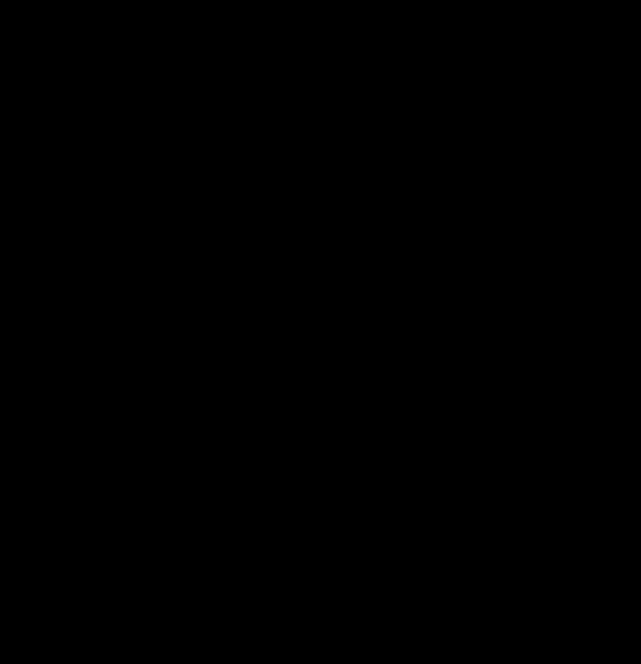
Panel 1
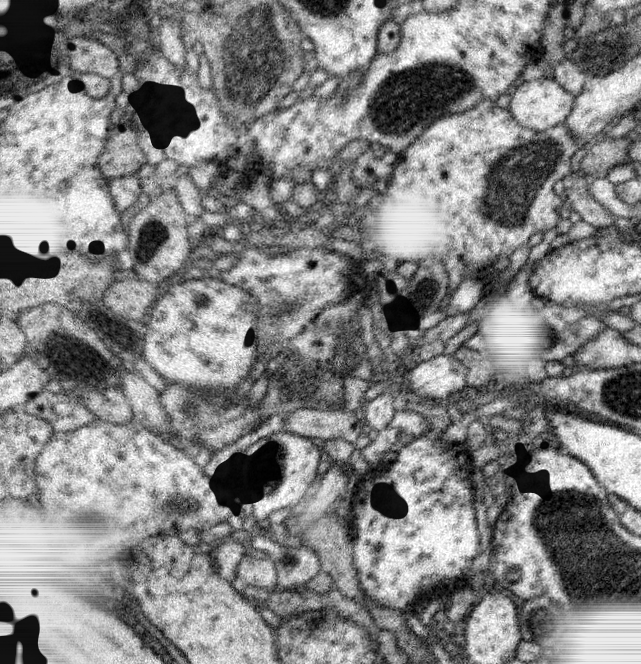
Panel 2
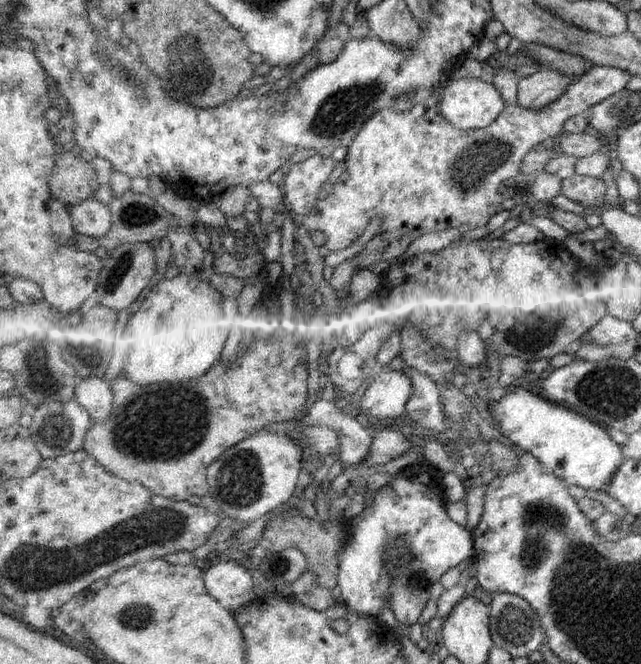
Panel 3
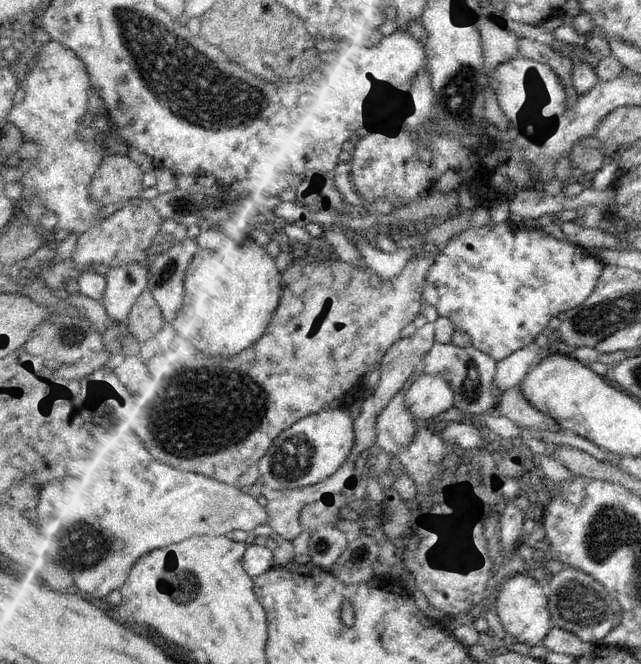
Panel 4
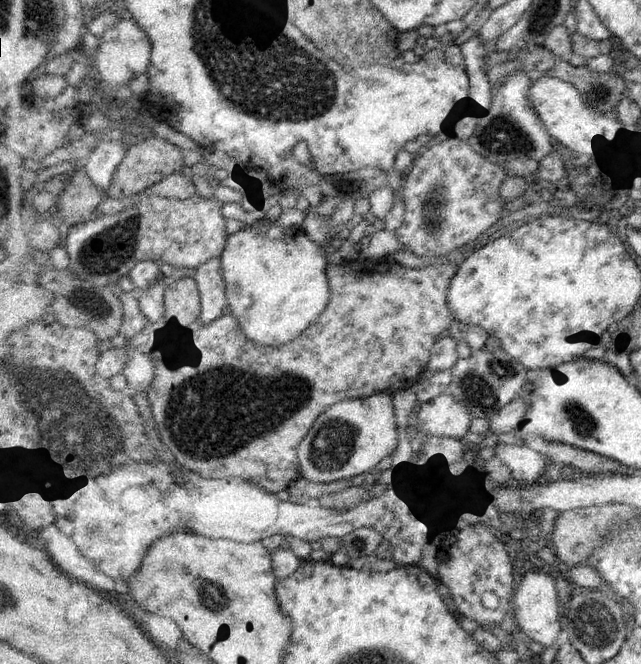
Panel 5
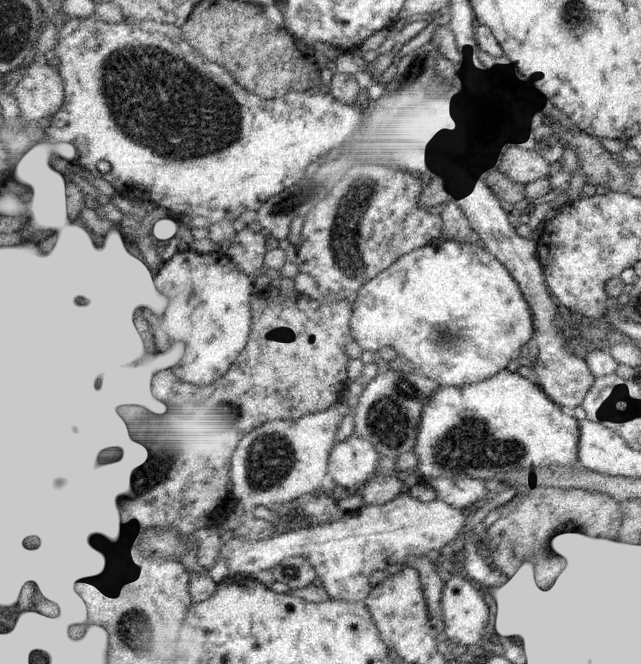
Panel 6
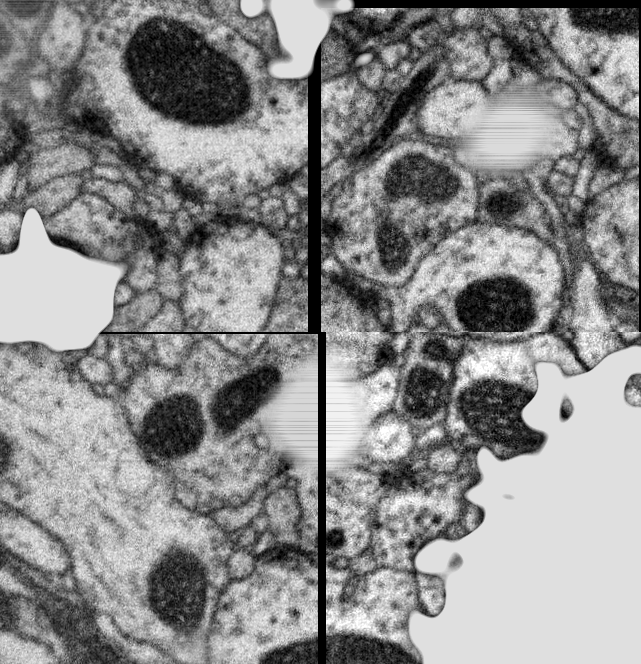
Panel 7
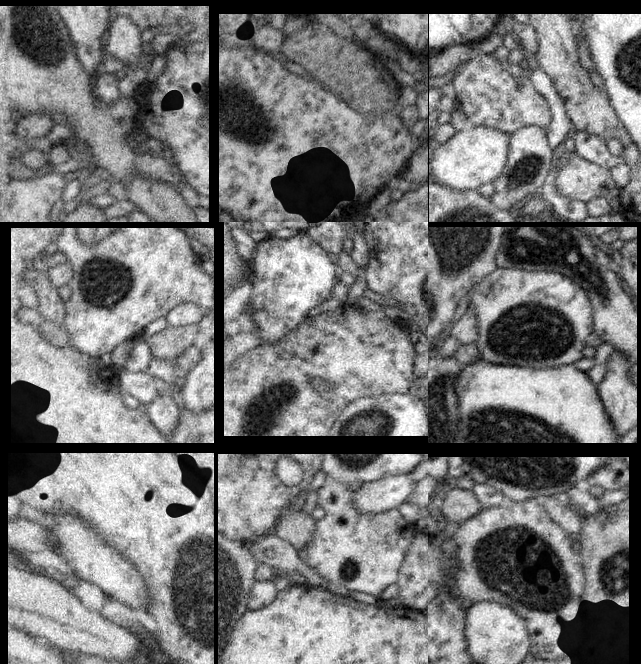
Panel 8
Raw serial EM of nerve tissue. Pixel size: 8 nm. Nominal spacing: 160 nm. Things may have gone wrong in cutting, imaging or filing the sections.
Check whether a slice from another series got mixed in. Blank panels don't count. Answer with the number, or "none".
none

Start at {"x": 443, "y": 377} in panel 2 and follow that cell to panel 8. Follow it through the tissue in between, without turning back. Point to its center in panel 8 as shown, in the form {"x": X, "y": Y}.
{"x": 381, "y": 496}

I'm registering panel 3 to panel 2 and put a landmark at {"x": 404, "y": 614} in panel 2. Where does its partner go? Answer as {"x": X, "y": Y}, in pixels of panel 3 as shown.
{"x": 391, "y": 626}

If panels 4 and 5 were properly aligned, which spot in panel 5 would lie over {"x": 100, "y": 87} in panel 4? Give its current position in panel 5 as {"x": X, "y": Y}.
{"x": 165, "y": 69}

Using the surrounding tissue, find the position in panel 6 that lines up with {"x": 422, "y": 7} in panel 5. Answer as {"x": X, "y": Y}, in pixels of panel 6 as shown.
{"x": 331, "y": 32}

